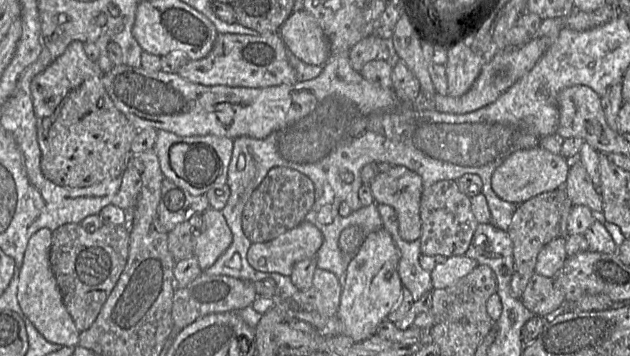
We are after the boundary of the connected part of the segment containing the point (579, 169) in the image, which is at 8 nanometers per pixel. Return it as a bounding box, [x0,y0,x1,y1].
[564,160,605,223]

